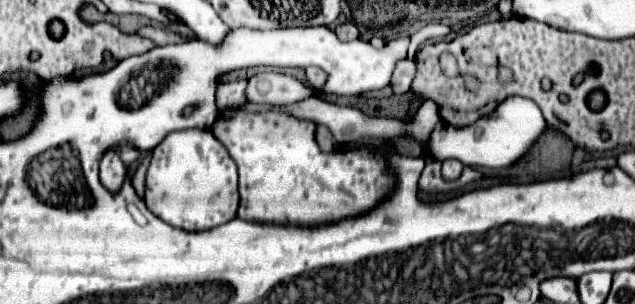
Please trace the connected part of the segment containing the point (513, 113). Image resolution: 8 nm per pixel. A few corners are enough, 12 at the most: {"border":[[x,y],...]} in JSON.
{"border":[[513,96],[473,126],[439,122],[431,156],[509,168],[547,124],[539,106]]}

